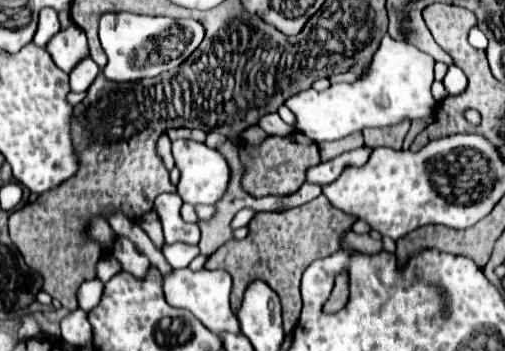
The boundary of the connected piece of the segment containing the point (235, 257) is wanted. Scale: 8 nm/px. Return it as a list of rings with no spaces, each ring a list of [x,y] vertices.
[[[326,204],[326,208],[298,206],[282,212],[258,212],[254,220],[248,222],[248,236],[244,240],[234,240],[234,246],[228,246],[228,254],[218,254],[218,260],[212,260],[212,270],[218,270],[218,268],[226,270],[234,278],[232,310],[238,312],[246,282],[260,278],[280,296],[284,330],[286,334],[292,334],[302,308],[300,286],[298,286],[302,272],[312,264],[312,260],[330,256],[340,246],[346,250],[352,250],[340,244],[340,234],[350,230],[354,220],[356,220],[354,216],[340,212],[332,204]]]

